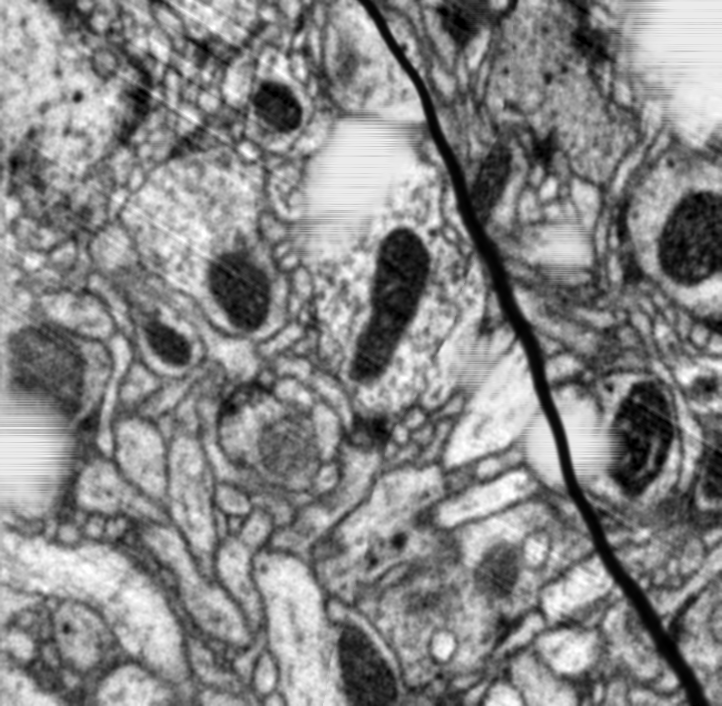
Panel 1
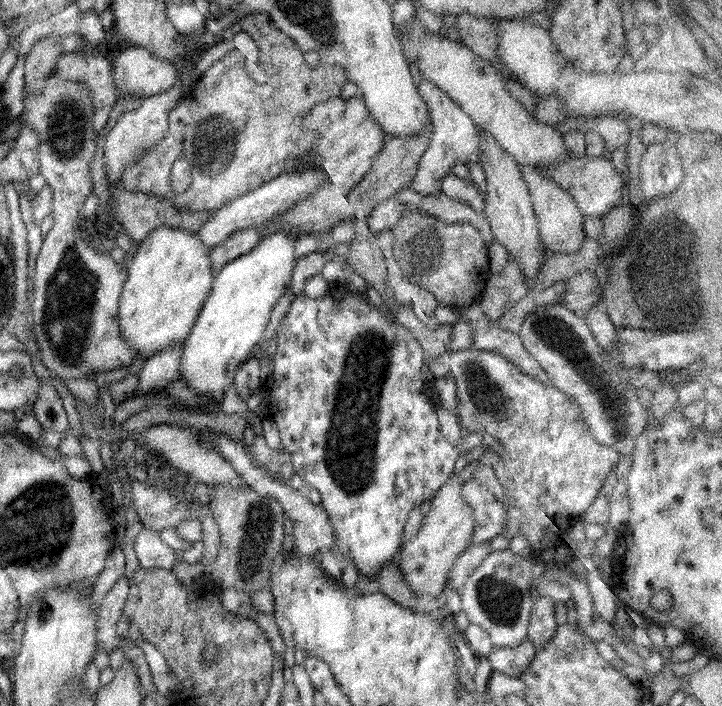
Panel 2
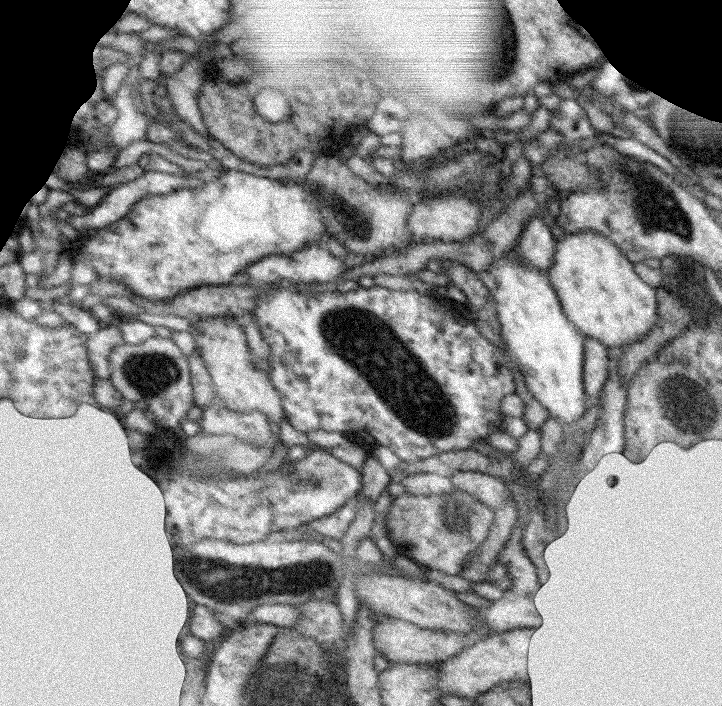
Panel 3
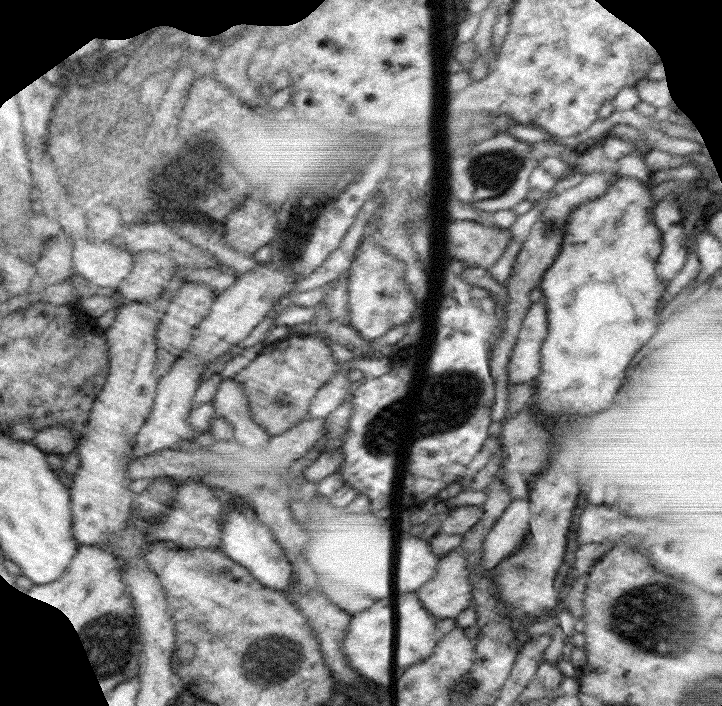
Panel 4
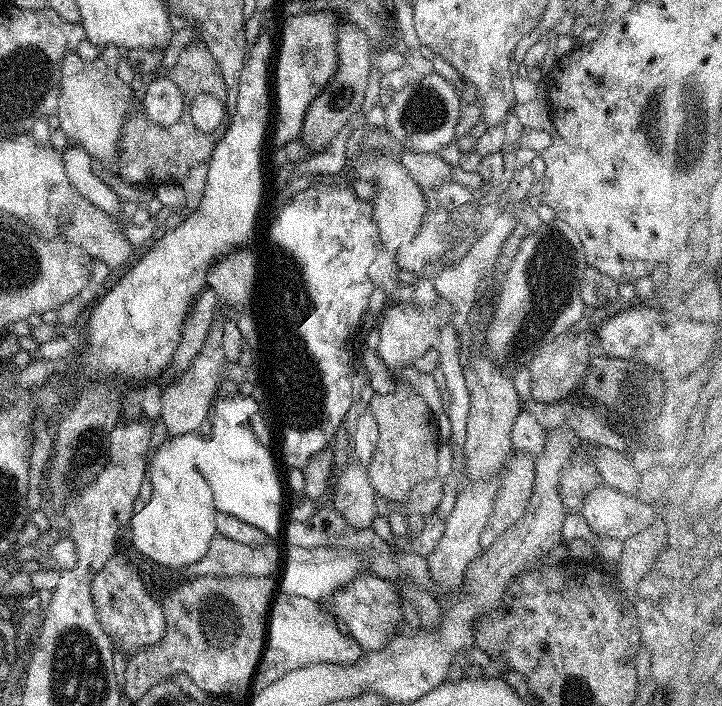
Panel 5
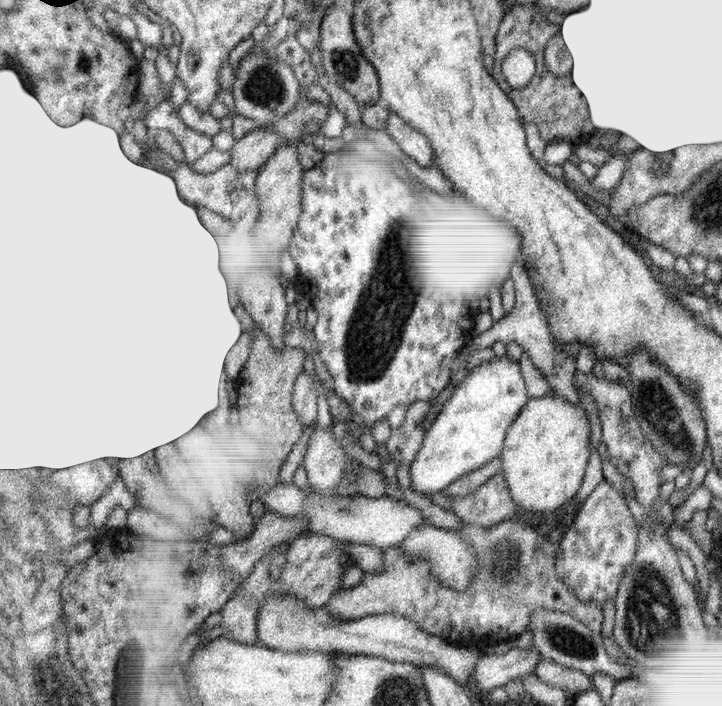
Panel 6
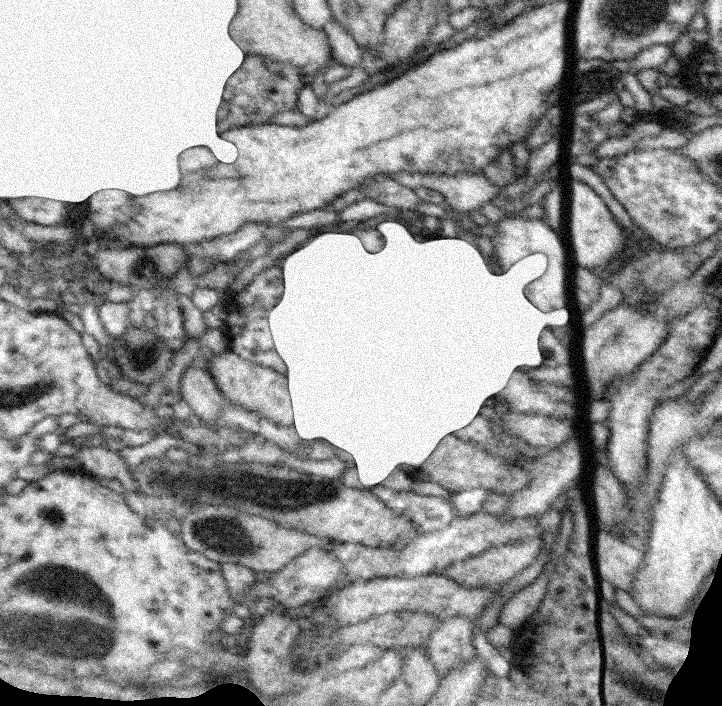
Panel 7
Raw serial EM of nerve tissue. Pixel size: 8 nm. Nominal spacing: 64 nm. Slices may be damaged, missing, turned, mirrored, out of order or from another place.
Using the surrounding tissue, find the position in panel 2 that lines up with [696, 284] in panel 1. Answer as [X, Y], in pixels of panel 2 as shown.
[36, 478]

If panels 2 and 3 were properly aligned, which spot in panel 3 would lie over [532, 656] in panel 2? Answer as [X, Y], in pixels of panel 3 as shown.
[86, 368]

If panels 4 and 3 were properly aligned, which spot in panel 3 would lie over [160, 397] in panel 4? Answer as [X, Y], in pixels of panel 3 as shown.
[503, 624]

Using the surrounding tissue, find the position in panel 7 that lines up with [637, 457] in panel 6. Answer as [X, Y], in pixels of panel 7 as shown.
[588, 131]

